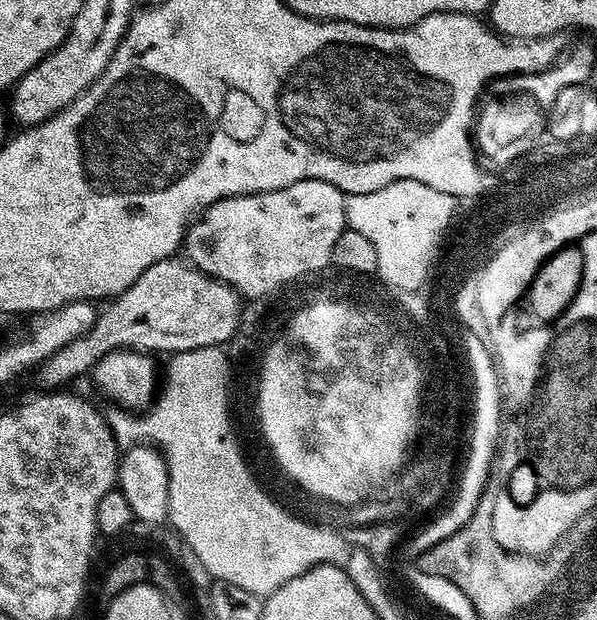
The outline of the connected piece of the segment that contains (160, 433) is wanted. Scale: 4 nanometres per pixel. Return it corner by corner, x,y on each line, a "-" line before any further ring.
208,346
207,348
199,348
198,350
188,350
182,354
174,354
168,359
169,367
164,367
163,370
163,385
160,387
159,393
156,395
155,401
152,406
148,407
144,412
133,413
124,408
113,408
113,411
108,411
107,417
109,419
109,427
113,429
113,437
117,439
117,445
121,448
128,448
130,446
136,446
138,444
152,444
158,447
162,454
165,455
165,462
169,465
169,516
167,519
168,525
172,529
176,530
178,534
181,535
181,539
195,552
195,556
199,556
199,560
203,560
203,568
207,568
207,572
219,582
230,582
231,584
239,584
239,588
247,588
247,592
255,592
256,594
262,596
268,596
277,591
283,584
290,582
295,576
300,574
305,574
312,566
324,566
326,564
338,563
338,554
336,547
329,544
321,544
320,537
311,532
307,532
306,526
296,526
296,524
287,524
287,520
282,516
281,510
273,510
273,506
267,505
263,500
259,500
259,496
254,492
254,488
246,479
243,477
246,469
242,467
242,460
239,457
239,452
235,449
233,438
227,436
227,427
225,426
225,415
228,413
228,408
231,405
231,399
229,399
229,362
225,359
224,349
218,348
216,346

